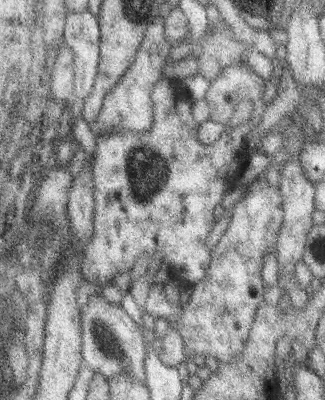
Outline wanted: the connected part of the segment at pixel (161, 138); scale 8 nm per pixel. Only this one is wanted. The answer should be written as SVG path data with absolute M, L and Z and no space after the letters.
M160 73L160 78L156 80L154 86L152 86L150 100L153 107L153 123L147 131L142 131L136 135L131 135L131 133L125 133L124 131L111 131L111 133L99 135L99 137L95 139L94 152L91 156L91 183L93 186L92 234L90 234L90 238L88 238L88 242L86 242L86 247L83 249L83 261L80 265L82 281L92 285L108 285L118 274L126 273L131 270L138 254L146 253L150 257L157 252L160 252L162 258L170 261L170 266L168 267L169 274L178 284L192 286L198 281L201 281L207 271L207 264L209 263L209 254L211 251L206 245L206 237L214 223L212 218L213 208L219 205L222 195L233 187L233 183L236 180L236 174L233 168L234 161L238 149L241 147L242 141L244 140L244 133L240 128L223 132L209 147L200 144L197 141L197 124L191 117L191 104L189 103L188 94L184 93L184 88L182 88L182 86L174 87L173 89L170 78L167 78L162 73Z

